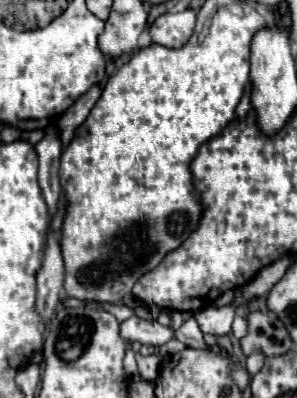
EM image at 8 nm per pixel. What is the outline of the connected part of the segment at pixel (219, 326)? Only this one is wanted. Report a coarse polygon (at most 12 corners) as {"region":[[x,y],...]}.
{"region":[[242,304],[202,308],[194,312],[204,334],[222,336],[232,328],[234,314]]}

